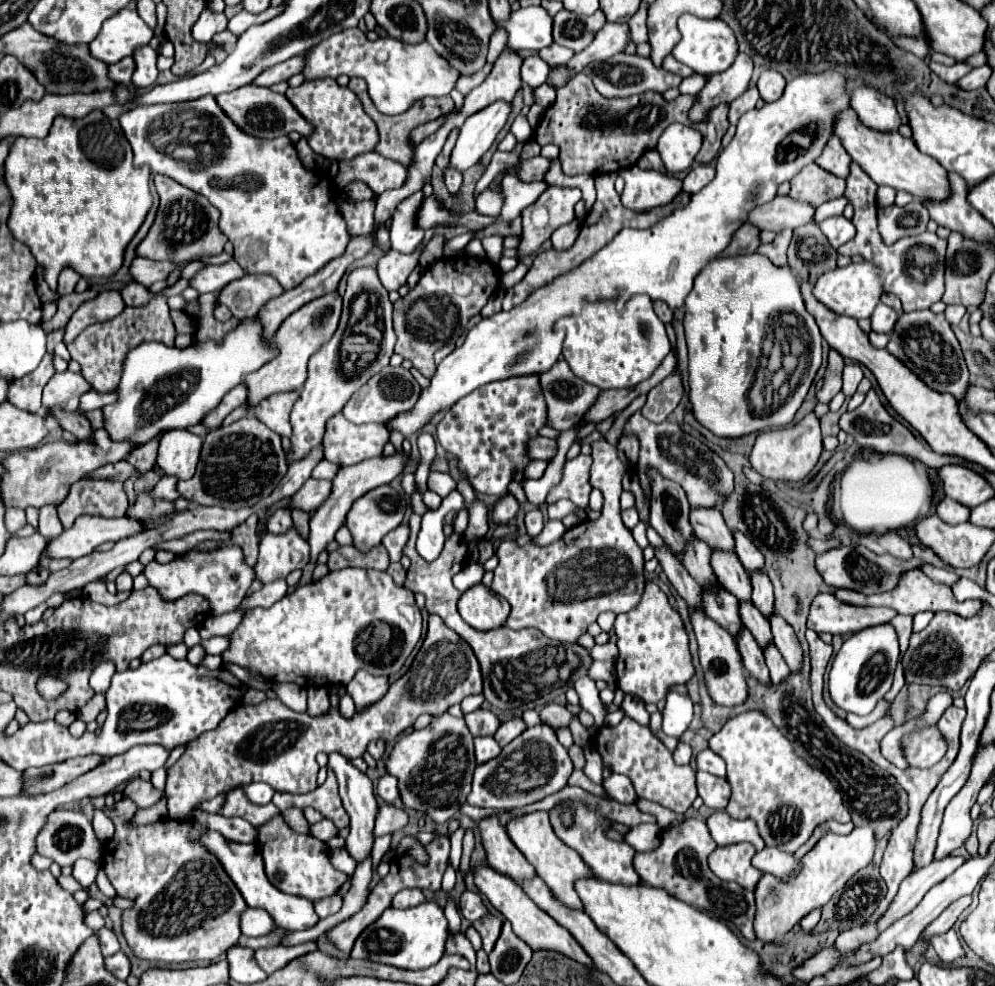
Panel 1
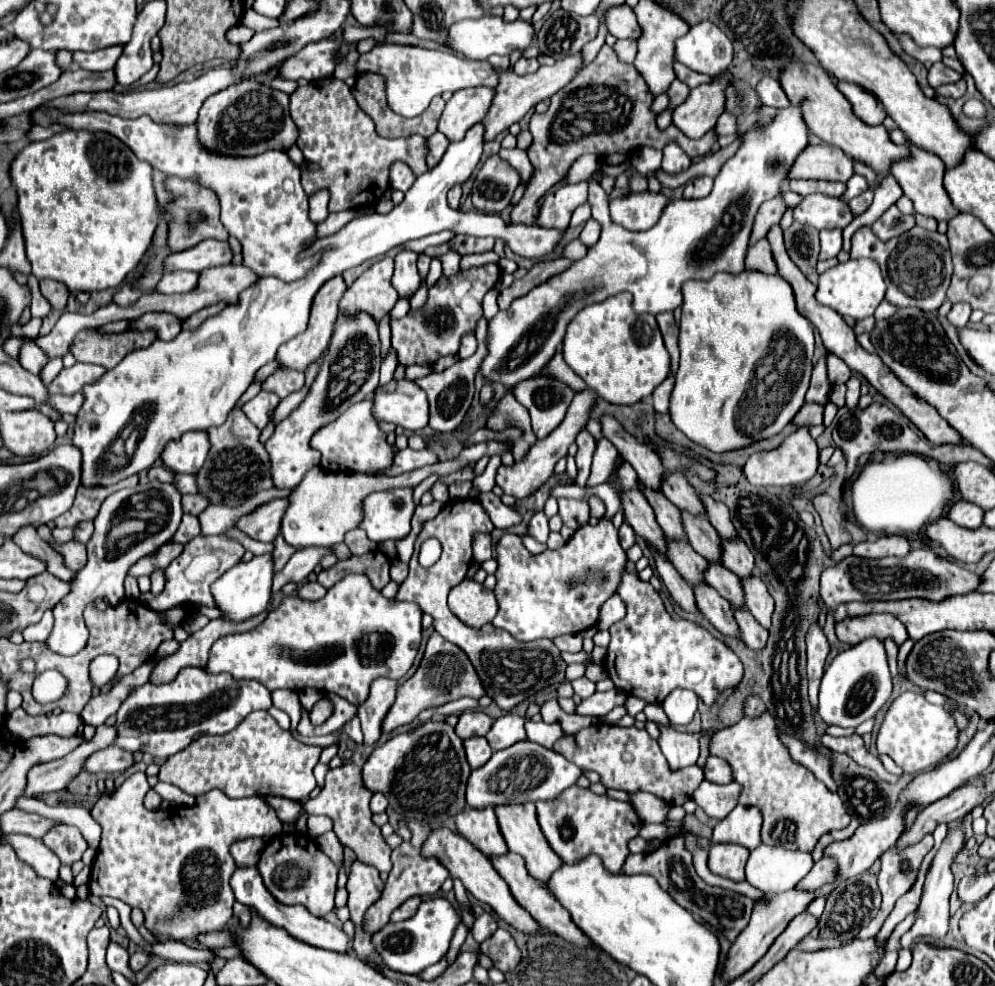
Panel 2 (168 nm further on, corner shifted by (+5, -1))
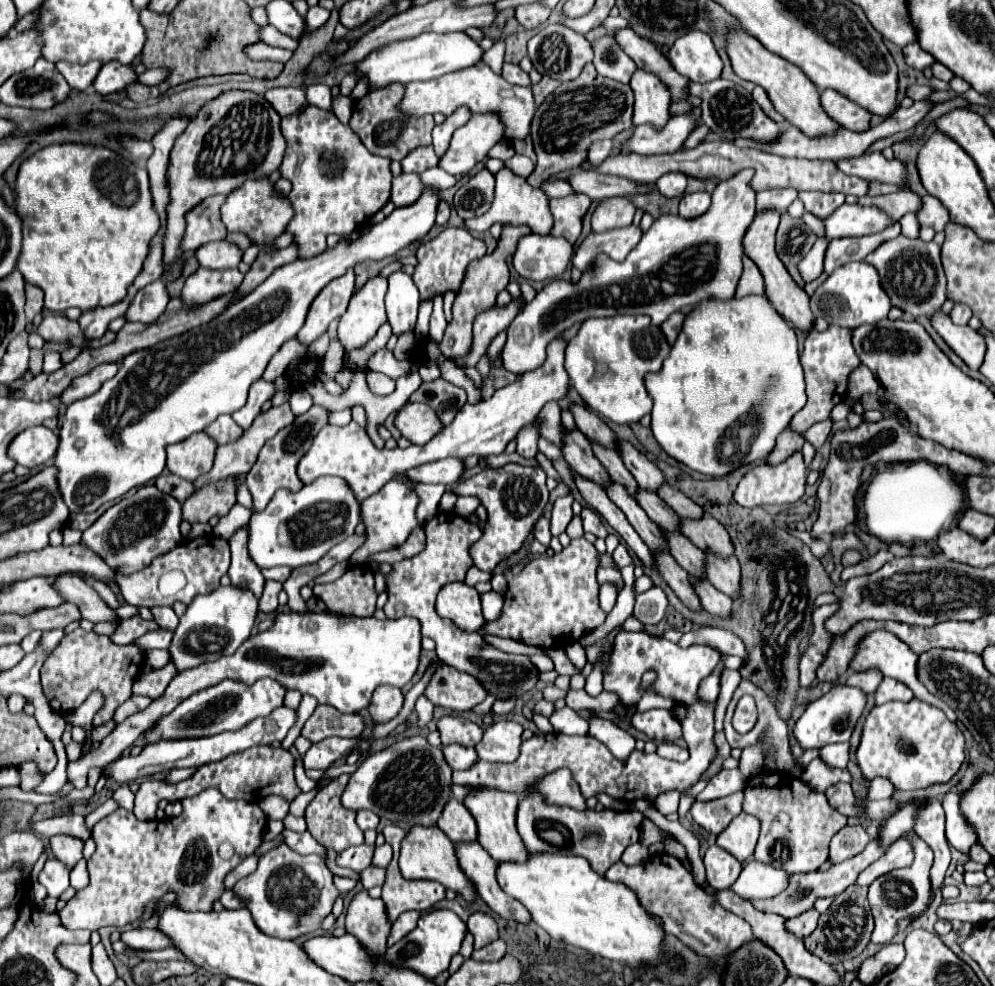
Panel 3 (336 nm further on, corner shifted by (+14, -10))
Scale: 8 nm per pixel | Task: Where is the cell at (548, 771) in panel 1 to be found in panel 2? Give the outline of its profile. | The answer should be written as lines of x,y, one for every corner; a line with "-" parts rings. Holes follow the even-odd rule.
523,739
513,747
495,751
493,757
471,771
467,783
467,805
471,809
485,809
485,807
499,807
499,805
519,805
537,799
555,799
567,787
575,785
579,779
581,769
569,763
563,755
553,749
547,749
535,741

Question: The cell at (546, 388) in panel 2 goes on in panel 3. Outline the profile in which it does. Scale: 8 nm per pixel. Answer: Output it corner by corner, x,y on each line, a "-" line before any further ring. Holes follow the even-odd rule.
528,424
526,428
520,430
520,434
516,436
516,442
518,442
516,452
522,458
534,458
536,452
538,452
538,446
536,446
536,442
538,442
538,430
532,424

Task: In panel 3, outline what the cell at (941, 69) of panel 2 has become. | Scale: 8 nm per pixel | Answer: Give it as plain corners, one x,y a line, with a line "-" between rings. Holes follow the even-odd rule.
910,86
910,88
906,90
906,96
912,98
914,102
924,100
928,94
932,94
932,88
930,88
930,86

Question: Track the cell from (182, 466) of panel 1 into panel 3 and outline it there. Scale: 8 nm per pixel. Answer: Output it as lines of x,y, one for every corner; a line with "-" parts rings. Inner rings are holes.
198,432
188,440
166,448
168,470
184,480
194,482
198,476
210,472
218,444
206,434

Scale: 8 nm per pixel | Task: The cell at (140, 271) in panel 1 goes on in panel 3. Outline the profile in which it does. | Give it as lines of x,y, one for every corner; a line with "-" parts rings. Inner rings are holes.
222,240
222,242
208,242
198,248
196,258
200,266
220,270
220,268
236,268
242,260
242,250
236,248
236,244

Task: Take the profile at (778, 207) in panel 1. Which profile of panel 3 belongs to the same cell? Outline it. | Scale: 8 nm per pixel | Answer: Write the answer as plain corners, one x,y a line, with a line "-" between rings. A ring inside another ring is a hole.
840,206
830,218
824,220
828,238
842,238
842,236
868,236
872,232
880,232
892,226
896,220
876,206

